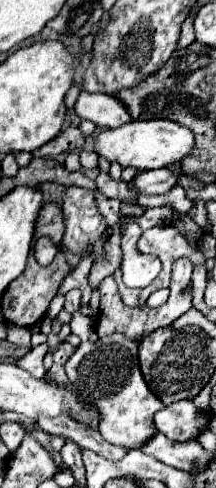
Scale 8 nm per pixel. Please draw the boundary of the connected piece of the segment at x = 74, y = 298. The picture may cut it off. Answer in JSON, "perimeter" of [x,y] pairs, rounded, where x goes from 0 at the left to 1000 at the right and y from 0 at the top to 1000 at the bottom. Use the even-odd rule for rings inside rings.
{"perimeter":[[[319,594],[301,602],[301,635],[319,643],[338,643],[347,635],[366,635],[366,619],[375,619],[375,594]]]}

